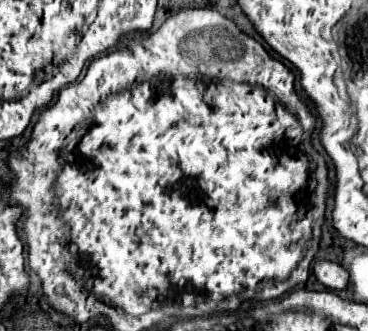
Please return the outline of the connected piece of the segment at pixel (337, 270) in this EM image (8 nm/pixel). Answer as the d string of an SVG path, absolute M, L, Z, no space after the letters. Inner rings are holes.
M318 261L314 265L314 273L316 273L316 279L332 291L342 291L350 283L348 271L342 265L332 263L332 261Z

